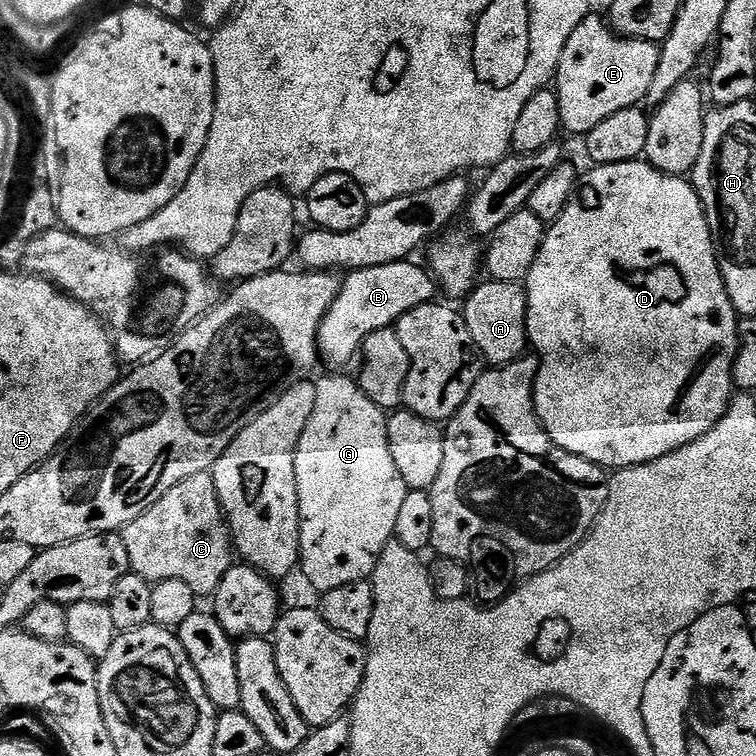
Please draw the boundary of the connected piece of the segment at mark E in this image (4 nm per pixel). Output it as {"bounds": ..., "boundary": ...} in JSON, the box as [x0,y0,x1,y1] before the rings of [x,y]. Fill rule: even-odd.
{"bounds":[554,14,659,138],"boundary":[[[596,14],[587,16],[570,34],[556,71],[554,91],[563,131],[584,138],[610,114],[643,105],[648,99],[650,81],[658,71],[659,57],[659,47],[653,41],[618,36],[601,17],[599,20]]]}

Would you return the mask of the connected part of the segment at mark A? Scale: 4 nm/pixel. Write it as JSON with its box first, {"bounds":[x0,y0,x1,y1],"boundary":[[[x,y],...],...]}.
{"bounds":[462,278,528,366],"boundary":[[[488,278],[477,283],[463,301],[462,315],[470,330],[470,338],[476,344],[476,351],[489,365],[499,366],[521,359],[525,355],[528,343],[528,294],[523,283],[511,284]]]}

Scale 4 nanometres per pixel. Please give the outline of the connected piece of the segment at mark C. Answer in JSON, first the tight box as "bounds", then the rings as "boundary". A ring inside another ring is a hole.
{"bounds":[122,471,234,598],"boundary":[[[211,471],[190,474],[190,478],[178,482],[178,486],[170,486],[170,490],[166,490],[158,502],[151,504],[142,515],[134,518],[134,522],[123,528],[122,535],[131,571],[149,582],[178,578],[178,582],[186,582],[186,586],[190,586],[190,590],[194,590],[200,598],[215,594],[222,578],[234,563],[232,534],[228,531],[228,522],[220,506]]]}

